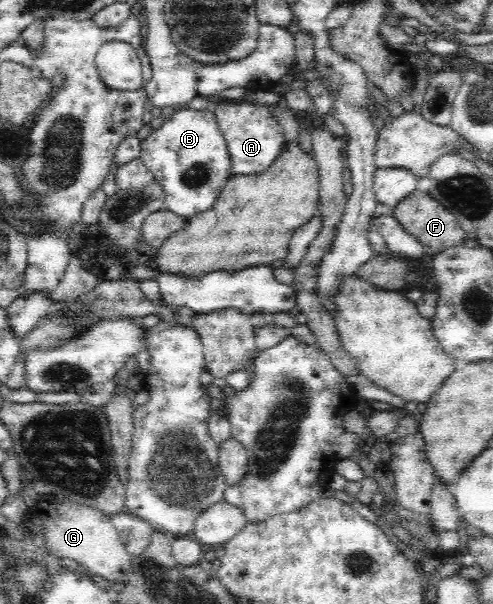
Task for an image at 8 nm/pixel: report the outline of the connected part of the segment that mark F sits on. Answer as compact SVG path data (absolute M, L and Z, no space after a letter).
M416 189L409 197L396 205L394 216L403 229L421 243L426 253L433 255L441 253L444 249L463 244L468 237L459 226L456 217L446 207L435 201L429 192Z

